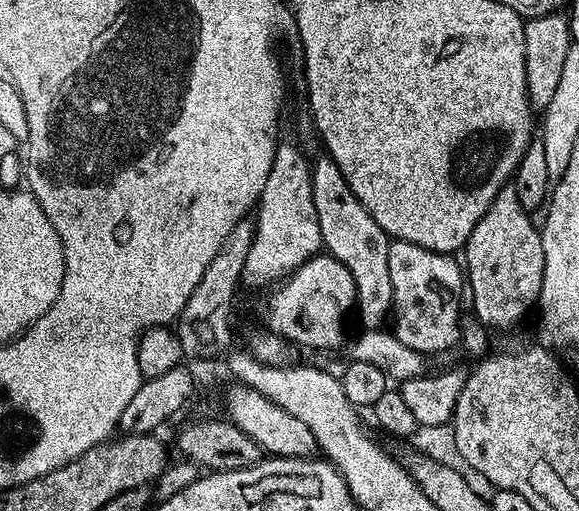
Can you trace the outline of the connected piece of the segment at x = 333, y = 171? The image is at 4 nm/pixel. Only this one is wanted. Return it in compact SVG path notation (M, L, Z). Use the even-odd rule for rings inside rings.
M322 154L318 161L316 159L313 161L310 177L312 178L312 202L316 206L316 222L320 222L323 249L329 255L335 256L341 264L348 266L352 274L352 282L356 286L355 305L356 312L360 314L361 327L366 330L373 329L377 325L374 323L393 309L392 274L388 274L388 250L392 243L391 237L387 236L384 230L380 230L380 226L376 226L372 214L368 214L368 210L364 210L356 194L352 194L344 174L340 174L340 166L336 166L336 162L329 154Z

